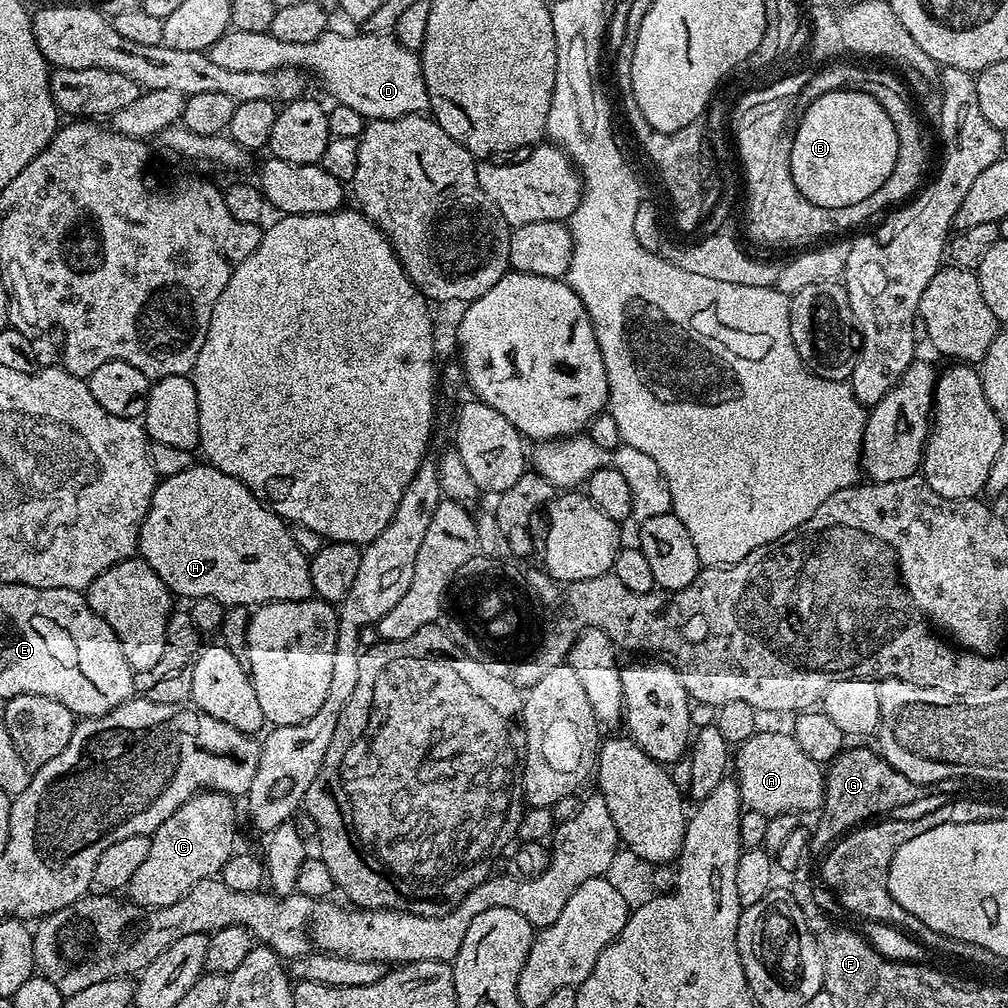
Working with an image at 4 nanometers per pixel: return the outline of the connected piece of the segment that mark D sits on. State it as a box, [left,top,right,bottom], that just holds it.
[207,30,429,121]

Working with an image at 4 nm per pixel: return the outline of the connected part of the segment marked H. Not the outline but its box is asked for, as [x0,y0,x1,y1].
[138,462,313,606]

